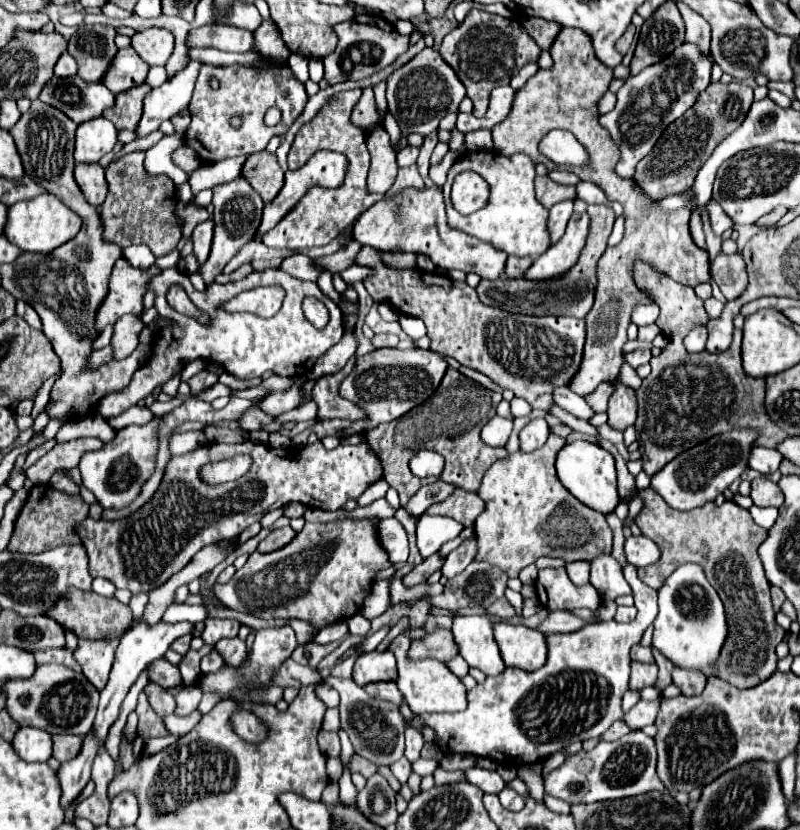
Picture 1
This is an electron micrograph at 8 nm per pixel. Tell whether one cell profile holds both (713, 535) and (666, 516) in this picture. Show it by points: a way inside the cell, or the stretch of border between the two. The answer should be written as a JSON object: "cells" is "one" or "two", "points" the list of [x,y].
{"cells":"one","points":[[690,527]]}

